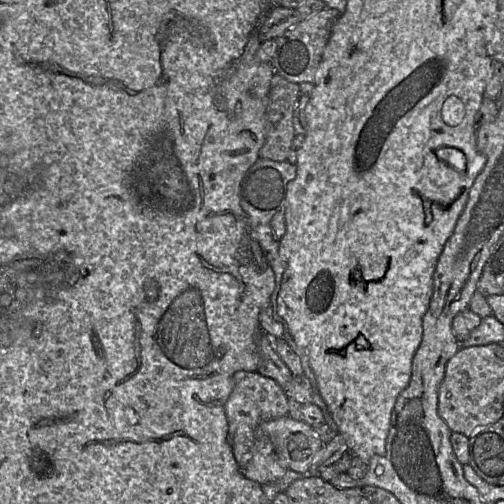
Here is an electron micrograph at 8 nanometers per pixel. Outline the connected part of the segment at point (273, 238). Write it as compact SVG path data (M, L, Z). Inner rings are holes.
M259 157L246 171L240 184L240 203L247 217L252 238L261 245L264 256L275 274L275 288L270 297L272 316L283 325L285 320L274 311L284 273L284 261L279 255L279 245L286 232L286 189L288 183L295 178L296 169L296 164L291 164L288 160L278 162Z

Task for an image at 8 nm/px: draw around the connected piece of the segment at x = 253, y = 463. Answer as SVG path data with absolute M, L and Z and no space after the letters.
M257 371L236 372L233 381L232 392L225 403L225 412L228 423L228 442L232 447L234 458L244 477L260 485L275 482L285 475L286 469L279 464L274 446L269 436L262 431L261 423L288 415L288 397L275 380L262 376Z

